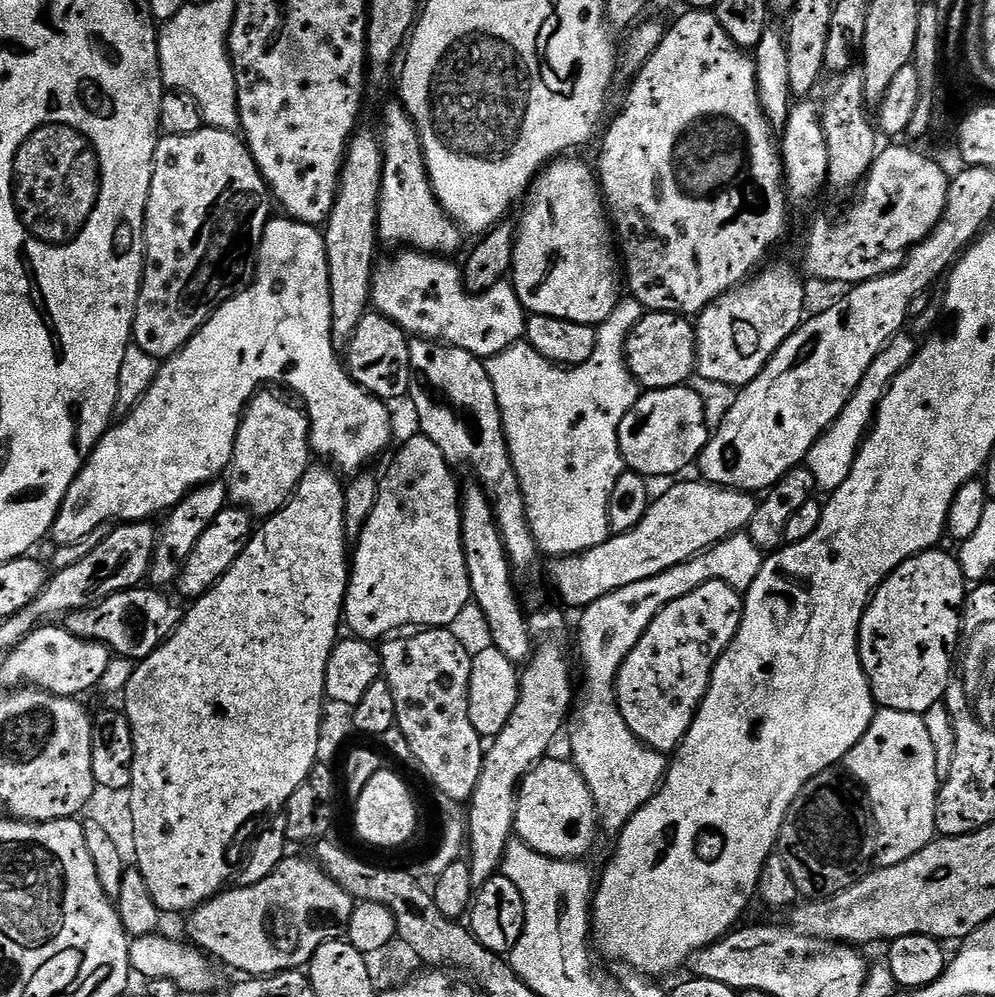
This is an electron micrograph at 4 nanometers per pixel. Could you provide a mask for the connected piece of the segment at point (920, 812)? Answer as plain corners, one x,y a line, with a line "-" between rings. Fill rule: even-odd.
880,708
872,715
866,734
862,734
860,741
845,754
842,764
847,775
862,789
870,809
870,820
876,823
876,868
898,866
898,862
914,858
918,850
937,839
936,797
940,794
942,777
936,769
934,742
930,742
930,730
926,730
921,713

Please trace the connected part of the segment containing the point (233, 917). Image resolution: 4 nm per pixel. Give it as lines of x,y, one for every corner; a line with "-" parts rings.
285,855
284,861
274,869
270,878
262,878
262,882
254,886
233,887
233,892
225,890
192,909
187,917
187,939
213,961
221,960
222,963
244,972
240,974
247,974
252,978
303,969
318,946
341,939
348,931
354,907
352,895
342,890
342,886
338,886
334,878
327,876
315,859
308,857
307,860
304,856
292,855

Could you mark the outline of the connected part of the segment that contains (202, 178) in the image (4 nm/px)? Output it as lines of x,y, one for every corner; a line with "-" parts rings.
205,126
194,134
164,136
157,143
144,215
144,279
132,327
134,343
146,354
167,358
180,351
215,309
252,283
262,234
270,219
268,200
270,204
264,176
236,132

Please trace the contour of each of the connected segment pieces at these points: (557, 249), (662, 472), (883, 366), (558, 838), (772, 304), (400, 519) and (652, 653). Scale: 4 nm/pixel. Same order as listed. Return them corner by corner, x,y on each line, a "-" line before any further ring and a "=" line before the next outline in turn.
556,158
532,180
526,192
528,205
516,228
510,283
521,304
534,316
562,318
599,326
622,299
622,268
614,243
614,228
606,215
598,176
580,160
=
691,386
679,388
653,388
645,391
636,405
622,418
620,427
620,453
624,455
625,465
631,471
645,478
651,476
672,476
680,472
688,463
695,461
708,444
710,429
704,423
702,399
=
904,332
896,333
883,351
871,362
863,380
859,382
859,386
843,408
842,414
824,435
816,439
814,446
808,452
806,466
814,478
816,488
824,491
824,494
831,494
834,490
838,490
838,486
842,486
842,482
846,482
846,474
850,474
850,466
854,462
857,450
875,419
875,412
879,408
881,398
884,397
884,390
915,356
917,343
905,334
=
545,758
524,775
516,790
515,835
535,852
555,860
576,860
596,844
598,817
591,790
575,764
=
788,264
761,267
743,284
723,292
713,304
707,304
695,317
695,375
710,382
729,384
735,390
744,387
770,362
770,358
804,323
804,284
=
415,434
400,448
400,453
392,460
385,476
379,477
380,489
374,502
374,510
370,510
370,518
366,526
360,531
358,539
354,544
354,551
350,556
350,575
348,577
348,593
344,599
344,610
342,613
343,623
346,625
353,637
358,640
369,642
380,642
393,634
399,633
399,628
408,628
413,624
413,629
448,628
450,624
461,619
465,615
464,607
472,600
472,587
470,586
470,574
466,570
466,554
460,537
460,505
458,503
458,488
456,492
456,480
452,477
453,465
448,459
430,442
430,438
423,434
=
708,580
698,586
698,590
667,604
650,622
634,650
630,650
616,676
616,704
620,707
626,726
630,726
630,730
647,748
661,754
671,754
684,741
686,730
690,730
696,711
710,686
716,659
730,646
743,613
741,593
721,580

